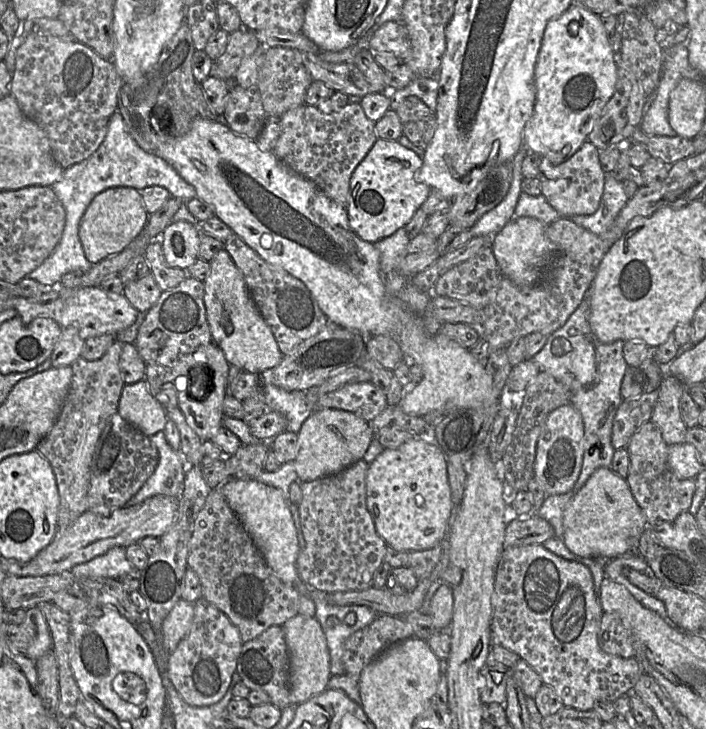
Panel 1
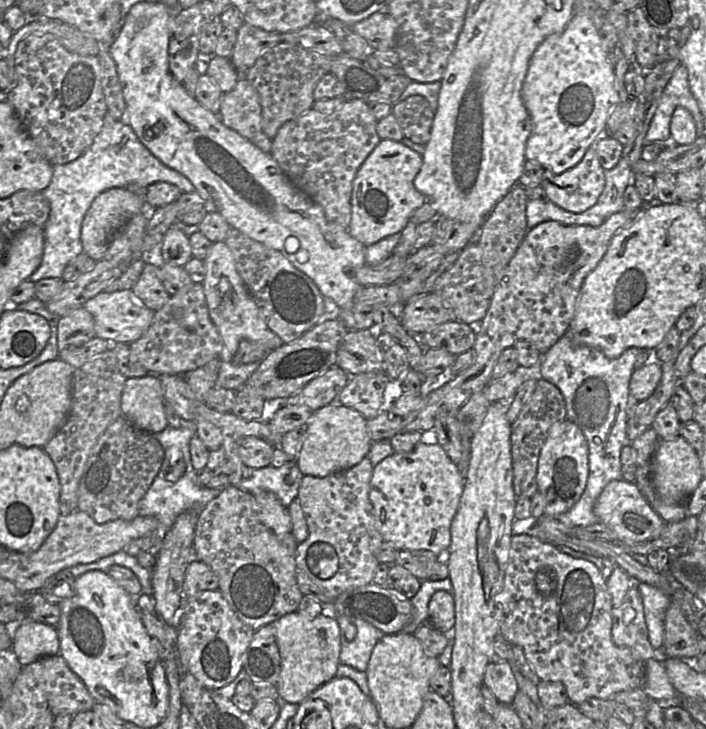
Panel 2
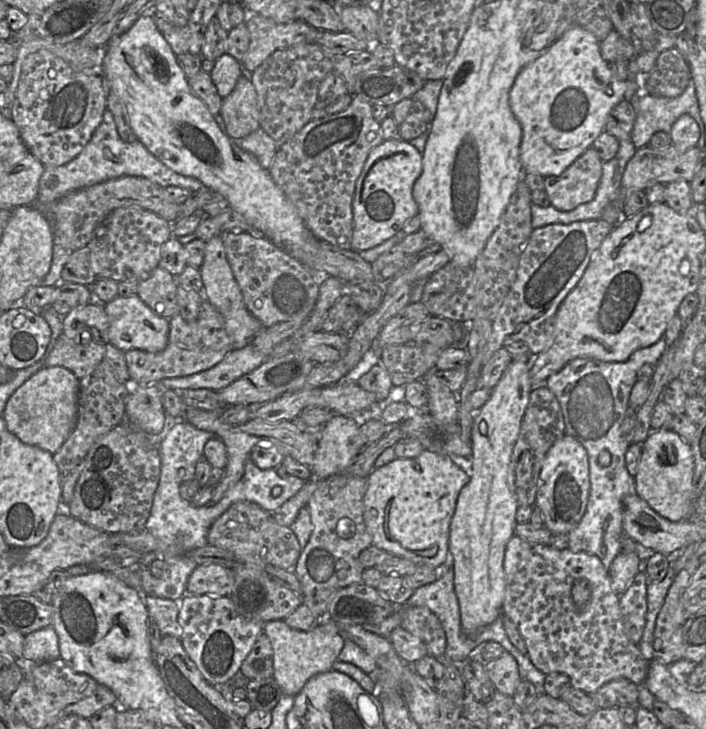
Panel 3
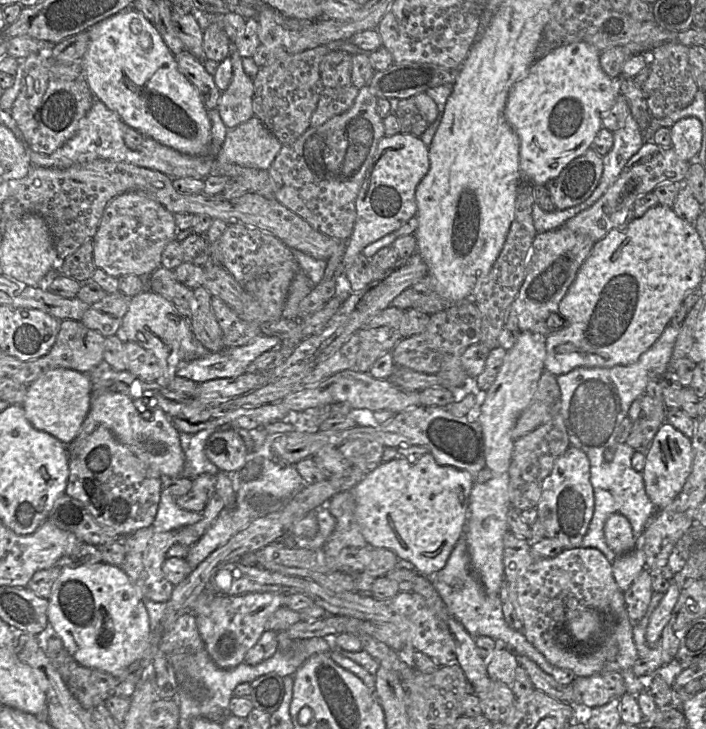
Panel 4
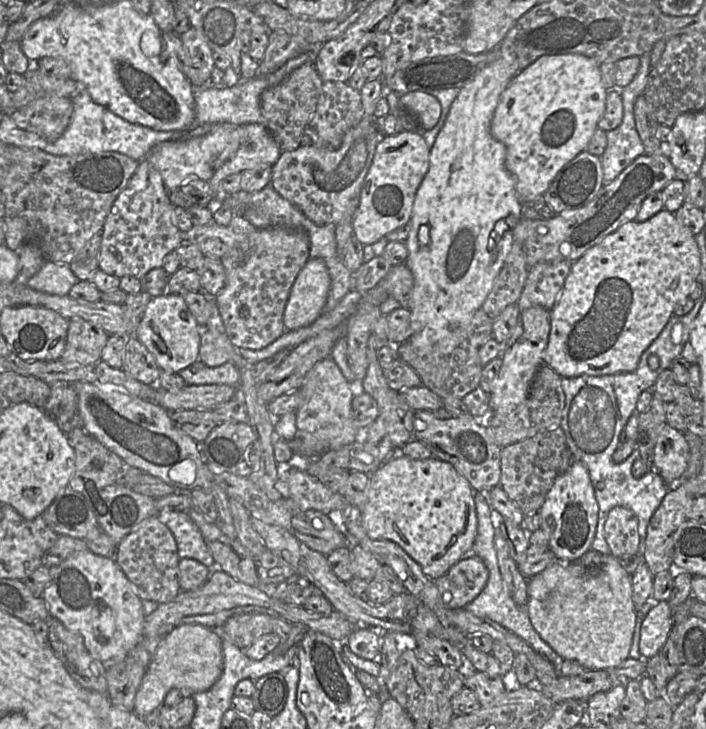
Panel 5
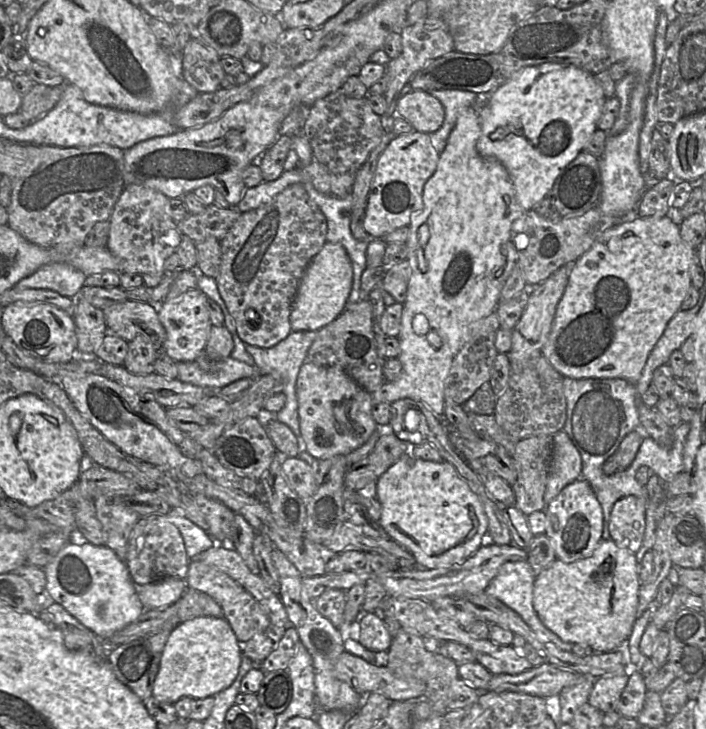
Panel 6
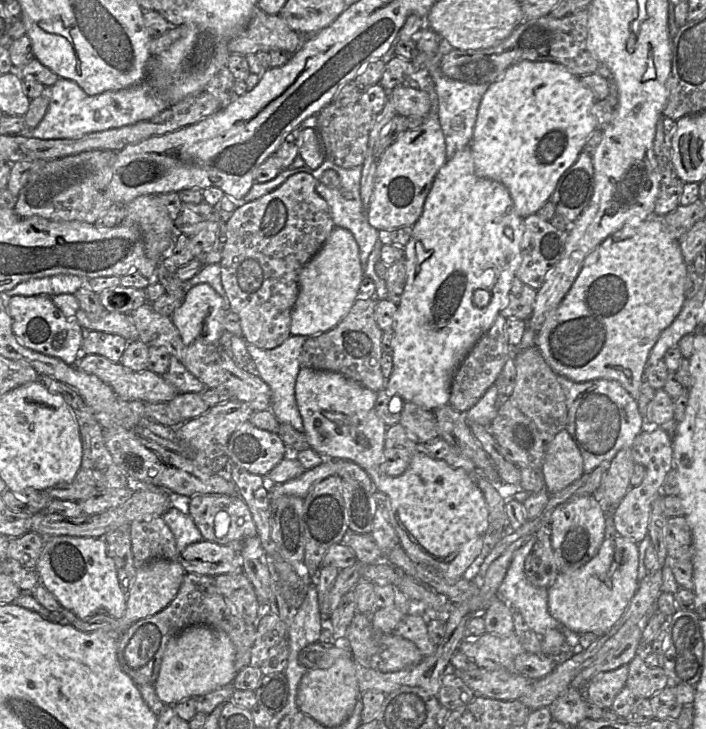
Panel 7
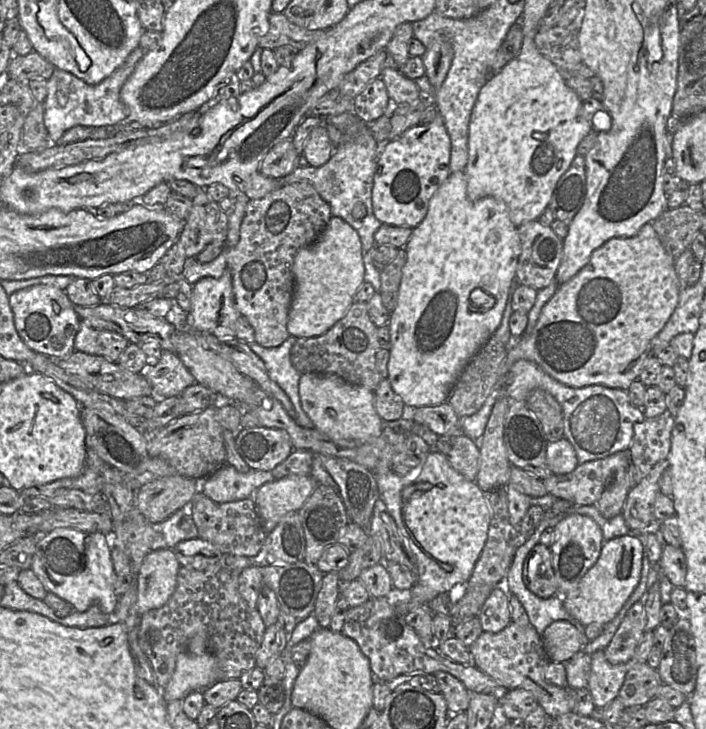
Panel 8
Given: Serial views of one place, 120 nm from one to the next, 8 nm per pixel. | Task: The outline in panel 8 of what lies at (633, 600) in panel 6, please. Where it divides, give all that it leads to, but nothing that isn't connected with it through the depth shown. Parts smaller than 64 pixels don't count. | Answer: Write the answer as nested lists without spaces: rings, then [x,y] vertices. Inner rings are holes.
[[[633,533],[605,541],[596,563],[582,577],[577,587],[561,595],[565,610],[585,627],[593,622],[605,625],[612,621],[639,583],[643,549],[641,537]]]

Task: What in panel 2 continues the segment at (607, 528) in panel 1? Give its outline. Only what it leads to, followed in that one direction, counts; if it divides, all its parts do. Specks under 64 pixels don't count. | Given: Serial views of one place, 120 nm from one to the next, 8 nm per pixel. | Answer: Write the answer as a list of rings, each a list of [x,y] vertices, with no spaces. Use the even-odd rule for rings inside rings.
[[[613,480],[598,497],[594,513],[599,523],[612,530],[625,543],[639,543],[658,536],[666,524],[638,490],[634,482]]]

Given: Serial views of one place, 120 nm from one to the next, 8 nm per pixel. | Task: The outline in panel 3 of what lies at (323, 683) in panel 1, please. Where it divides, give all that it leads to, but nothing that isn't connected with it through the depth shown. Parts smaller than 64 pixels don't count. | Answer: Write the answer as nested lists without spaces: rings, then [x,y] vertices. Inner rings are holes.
[[[273,620],[264,624],[263,632],[273,646],[273,677],[283,695],[296,696],[310,678],[331,670],[344,646],[344,639],[337,633],[334,621],[317,622],[307,631],[298,631],[289,627],[284,620]]]

